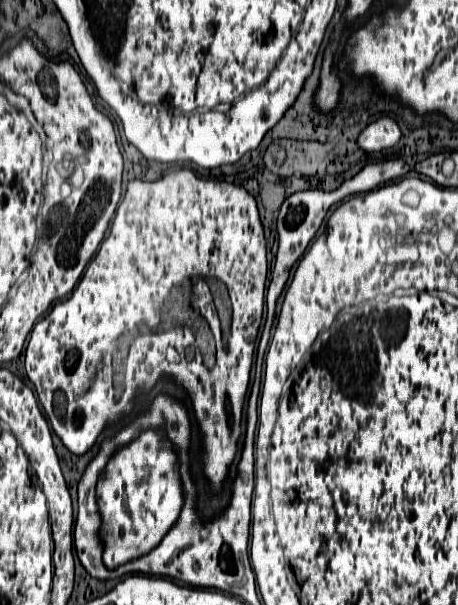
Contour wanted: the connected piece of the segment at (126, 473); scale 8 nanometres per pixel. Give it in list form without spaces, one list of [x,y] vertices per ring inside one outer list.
[[[146,431],[140,439],[120,449],[100,477],[96,493],[102,513],[106,567],[114,569],[152,551],[174,525],[182,507],[182,485],[178,477],[176,453],[164,433]]]

